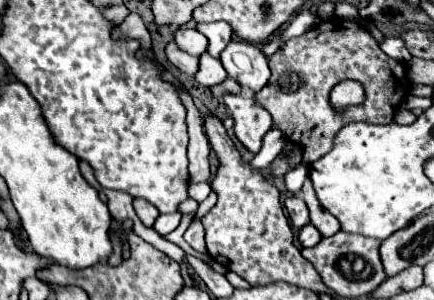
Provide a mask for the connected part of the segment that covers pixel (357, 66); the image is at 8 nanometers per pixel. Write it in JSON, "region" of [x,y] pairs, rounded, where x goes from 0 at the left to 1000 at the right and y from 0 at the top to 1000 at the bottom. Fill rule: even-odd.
{"region":[[[760,60],[742,67],[737,93],[719,93],[705,113],[664,133],[622,193],[627,253],[608,300],[590,313],[590,333],[627,380],[631,420],[654,440],[668,473],[700,493],[700,547],[719,547],[765,493],[765,467],[783,430],[806,407],[899,413],[908,380],[940,313],[940,233],[935,213],[889,187],[848,100],[816,67]],[[797,260],[834,273],[843,333],[825,360],[774,373],[760,353],[760,300]]]}

